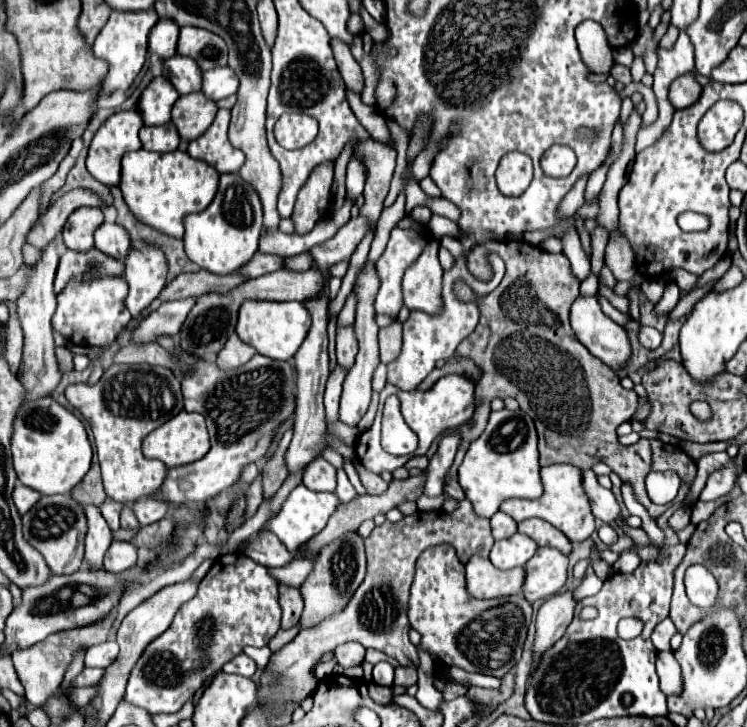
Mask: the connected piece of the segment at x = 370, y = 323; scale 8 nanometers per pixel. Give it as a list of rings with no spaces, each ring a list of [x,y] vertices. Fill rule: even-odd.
[[[366,265],[362,269],[362,273],[358,275],[356,279],[356,285],[354,285],[354,291],[358,293],[358,309],[356,309],[356,337],[358,337],[358,345],[360,345],[360,351],[356,355],[356,363],[354,367],[350,369],[350,373],[346,375],[346,381],[344,381],[344,391],[342,391],[342,399],[340,399],[340,421],[346,423],[346,425],[358,425],[358,421],[362,419],[362,415],[368,411],[368,405],[370,405],[370,393],[372,393],[372,373],[378,365],[378,325],[374,321],[374,295],[376,295],[376,289],[378,289],[378,275],[376,275],[376,269],[374,265]]]

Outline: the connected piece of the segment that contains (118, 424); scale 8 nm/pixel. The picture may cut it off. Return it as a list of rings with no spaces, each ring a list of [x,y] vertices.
[[[112,365],[92,387],[86,383],[70,385],[66,397],[92,427],[106,495],[114,501],[134,503],[140,497],[156,493],[166,477],[166,465],[156,459],[146,459],[140,445],[150,431],[184,409],[176,375],[160,365]]]

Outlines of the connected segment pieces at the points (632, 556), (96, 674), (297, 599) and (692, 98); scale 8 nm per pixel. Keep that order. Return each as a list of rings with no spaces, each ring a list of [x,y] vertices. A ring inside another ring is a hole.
[[[626,549],[626,551],[622,551],[622,553],[620,553],[618,561],[616,561],[612,567],[614,567],[614,571],[630,573],[630,571],[634,571],[638,565],[640,565],[640,557],[638,557],[632,549]]]
[[[84,667],[82,673],[74,679],[74,687],[94,687],[94,685],[98,685],[102,673],[104,673],[104,669],[90,669],[90,667]]]
[[[280,585],[280,607],[282,607],[282,629],[290,629],[302,615],[302,593],[298,587]]]
[[[686,73],[686,75],[680,75],[672,85],[670,85],[670,103],[686,103],[686,105],[692,105],[698,101],[700,97],[700,83],[694,79],[694,73]]]

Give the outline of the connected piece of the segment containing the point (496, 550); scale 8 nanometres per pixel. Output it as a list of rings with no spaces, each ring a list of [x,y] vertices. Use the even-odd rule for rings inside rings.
[[[516,533],[508,539],[500,539],[494,543],[490,551],[490,561],[498,569],[512,569],[512,567],[524,567],[526,561],[536,553],[538,545],[522,533]]]

